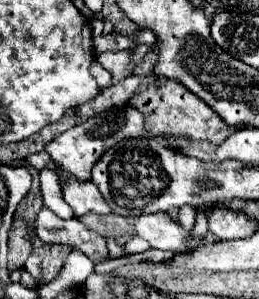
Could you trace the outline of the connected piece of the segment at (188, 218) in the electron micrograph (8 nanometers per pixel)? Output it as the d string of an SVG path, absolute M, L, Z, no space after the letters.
M182 206L180 212L178 212L178 220L180 220L180 226L184 230L190 230L194 226L194 208L192 206Z

